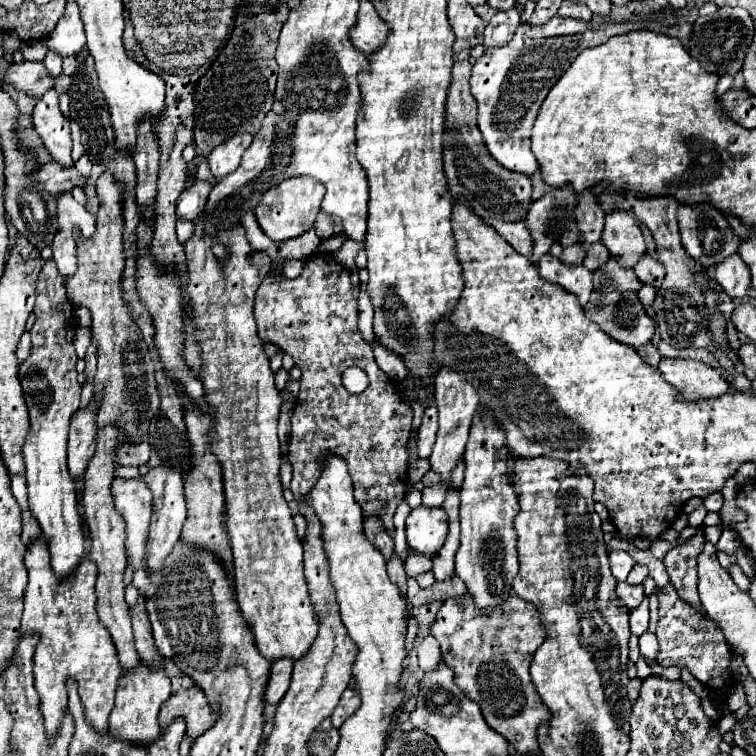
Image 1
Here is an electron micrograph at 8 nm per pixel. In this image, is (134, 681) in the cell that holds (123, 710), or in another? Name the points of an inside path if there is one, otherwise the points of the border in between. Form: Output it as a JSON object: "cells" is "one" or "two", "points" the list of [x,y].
{"cells":"one","points":[[139,695]]}

